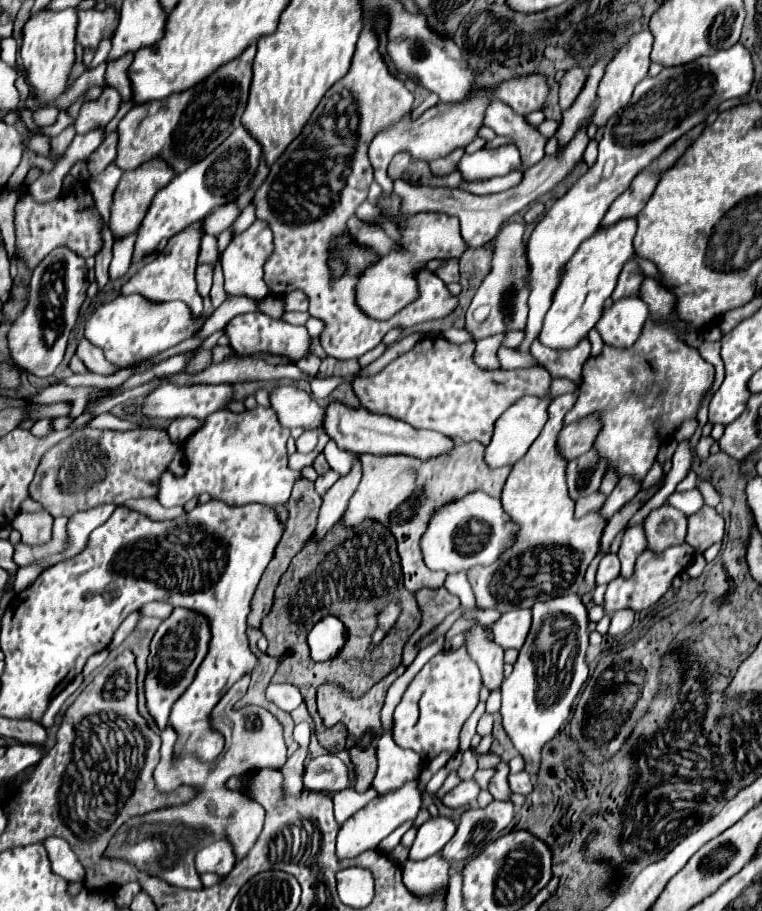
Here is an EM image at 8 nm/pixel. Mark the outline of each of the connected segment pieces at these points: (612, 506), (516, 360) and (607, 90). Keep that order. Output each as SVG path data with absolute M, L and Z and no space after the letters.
M632 476L620 478L618 486L616 486L614 492L608 496L608 500L606 500L606 504L602 506L600 514L602 514L604 518L612 518L626 502L630 502L630 500L640 492L640 486L642 486L642 482L640 482L640 480L634 480Z
M500 348L498 352L498 360L502 364L502 368L528 368L528 366L540 366L536 364L536 360L532 360L532 356L524 356L524 352L518 350L510 350L510 348Z
M646 28L642 32L638 32L636 36L632 36L628 40L628 44L624 44L616 56L612 58L612 62L608 64L606 68L606 74L598 86L598 106L596 106L596 112L592 116L592 122L596 126L604 126L606 120L616 114L624 104L628 104L632 92L634 92L634 86L648 74L648 66L650 66L650 50L652 50L652 32Z

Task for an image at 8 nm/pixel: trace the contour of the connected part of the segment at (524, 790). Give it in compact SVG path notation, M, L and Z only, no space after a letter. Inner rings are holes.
M528 772L510 774L510 776L508 776L508 782L510 782L512 792L518 792L518 794L530 794L530 792L532 792L532 788L534 788Z

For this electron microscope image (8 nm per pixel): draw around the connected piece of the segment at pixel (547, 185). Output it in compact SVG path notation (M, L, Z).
M582 128L574 140L564 148L564 152L554 154L554 156L544 156L538 164L530 166L524 176L522 182L506 192L498 192L498 194L488 194L488 196L474 196L468 192L462 192L458 188L448 188L448 186L414 186L410 182L404 180L394 180L394 192L402 198L402 210L410 216L416 212L446 212L450 216L456 216L460 220L460 228L462 228L462 238L468 242L468 246L472 248L480 248L484 244L488 244L496 232L500 230L502 222L510 220L516 212L524 210L526 206L530 206L534 200L538 200L542 194L550 192L572 168L574 164L582 158L582 152L588 144L588 136L586 136L586 128Z

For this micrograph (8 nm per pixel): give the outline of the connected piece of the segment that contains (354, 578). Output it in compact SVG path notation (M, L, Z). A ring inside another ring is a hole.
M340 520L324 538L310 536L310 540L292 560L290 568L286 570L276 588L274 606L262 622L262 632L266 634L268 641L267 654L273 657L286 654L288 658L282 660L270 683L296 684L304 696L310 716L316 722L316 736L320 744L332 754L340 752L344 748L344 726L322 726L320 714L316 712L318 686L336 680L354 698L362 696L366 692L362 682L372 682L374 686L386 674L390 674L394 668L402 664L402 648L418 626L420 608L416 604L414 594L408 592L402 584L402 568L396 552L396 538L392 536L392 532L386 526L380 526L380 522L372 520L364 520L356 528L344 526ZM392 600L398 600L402 604L402 632L394 632L394 638L384 638L384 642L374 652L368 652L370 636L376 628L376 614L382 606L386 606ZM328 614L344 622L348 630L348 640L336 658L328 662L314 662L310 658L306 634L310 632L314 622ZM354 678L360 680L356 682ZM350 682L352 686L346 686Z

